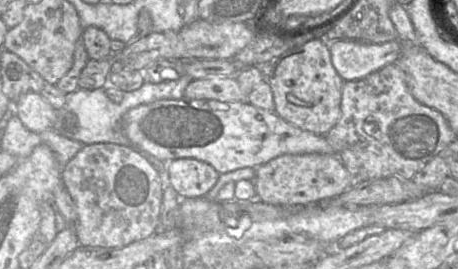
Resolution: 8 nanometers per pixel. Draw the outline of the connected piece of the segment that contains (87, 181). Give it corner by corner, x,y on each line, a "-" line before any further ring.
114,143
85,145
61,169
61,182
76,206
77,219
73,229
80,245
120,248
158,232
165,180
144,153
134,147

